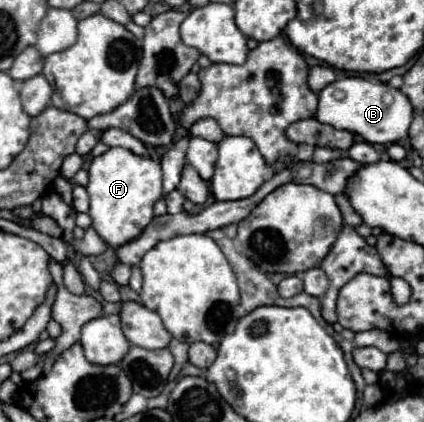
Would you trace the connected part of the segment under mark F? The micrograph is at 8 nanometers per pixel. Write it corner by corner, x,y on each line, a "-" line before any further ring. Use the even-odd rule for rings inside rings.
113,147
93,159
87,193
91,199
89,215
93,219
93,229
107,245
125,245
137,239
153,219
153,205
161,197
161,165
153,157
145,159
127,149

